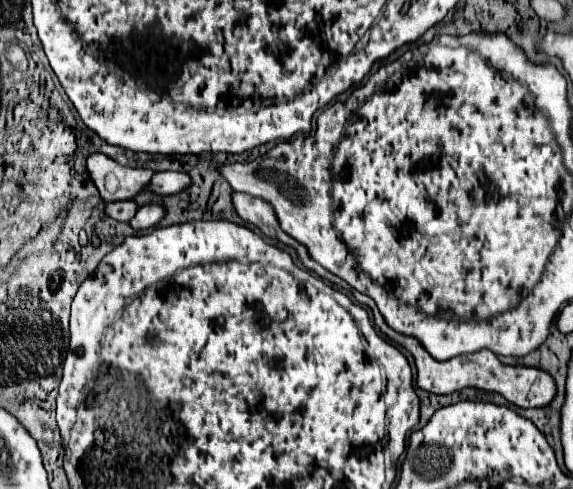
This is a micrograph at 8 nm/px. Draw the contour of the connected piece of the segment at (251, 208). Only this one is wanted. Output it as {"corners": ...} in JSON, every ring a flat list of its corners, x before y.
{"corners":[[235,192,235,194,233,194,233,204,235,204,237,214,239,214,245,222,255,224,265,236,269,236,269,238,275,238,275,236,277,236,279,242,283,242,283,244,287,244,287,246,293,246,293,248,297,250,299,260,303,262,305,268,317,272,321,278,325,278,325,280,329,280,329,282,333,282,333,284,337,284,337,286,341,286,341,288,345,288,345,290,351,290,351,286,349,286,347,282,343,282,341,278,333,276,333,274,327,272,323,266,317,266,317,262,313,262,313,260,309,258,305,246,301,246,297,240,289,238,289,234,285,234,285,232,281,230,281,226,277,226,277,218,275,218,275,214,273,214,273,208,271,208,265,200,253,198,253,196,247,196,247,194,241,194,241,192]]}

